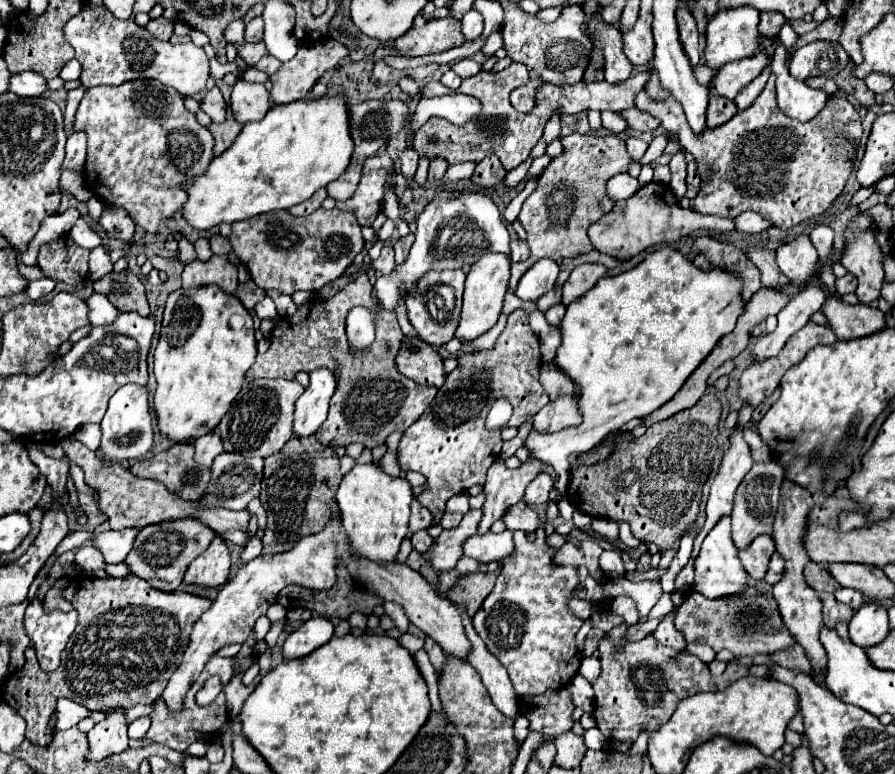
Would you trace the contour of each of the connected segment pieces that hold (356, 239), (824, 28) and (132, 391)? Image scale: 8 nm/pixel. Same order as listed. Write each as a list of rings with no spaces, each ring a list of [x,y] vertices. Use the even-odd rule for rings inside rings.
[[[320,207],[304,219],[292,217],[288,211],[276,211],[248,221],[236,221],[230,243],[260,289],[276,289],[292,295],[294,291],[318,291],[338,279],[364,249],[366,241],[354,213],[340,209],[326,211]]]
[[[828,17],[824,23],[820,23],[814,31],[798,37],[798,41],[788,49],[788,55],[792,55],[798,47],[806,45],[806,43],[812,43],[812,41],[836,41],[838,35],[840,35],[840,25],[842,25],[842,19],[838,17]]]
[[[124,385],[120,387],[108,405],[108,411],[100,423],[102,427],[102,443],[100,451],[106,459],[112,461],[124,461],[124,459],[138,459],[144,457],[152,449],[152,417],[148,409],[148,389],[140,385]],[[122,437],[128,437],[128,443],[122,441]]]

